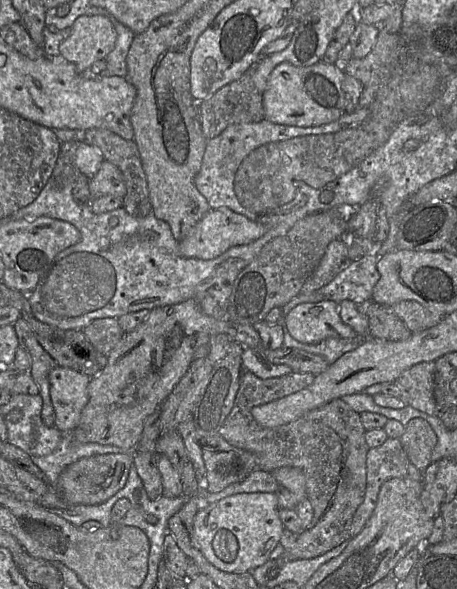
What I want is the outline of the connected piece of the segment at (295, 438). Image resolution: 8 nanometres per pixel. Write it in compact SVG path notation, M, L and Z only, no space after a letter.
M242 370L240 386L231 412L219 429L218 434L229 444L253 453L257 460L257 468L272 472L281 467L296 467L302 470L306 479L307 498L313 509L311 524L297 535L294 546L284 551L280 561L294 561L318 557L351 538L352 520L358 507L364 500L366 491L366 456L368 445L359 413L355 412L341 398L317 409L305 413L300 418L274 428L259 425L253 418L251 410L259 405L267 404L301 391L314 381L312 373L291 372L280 377L261 379L250 371Z

